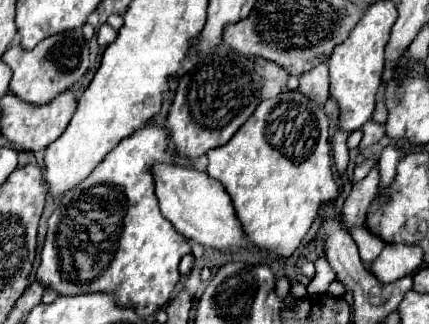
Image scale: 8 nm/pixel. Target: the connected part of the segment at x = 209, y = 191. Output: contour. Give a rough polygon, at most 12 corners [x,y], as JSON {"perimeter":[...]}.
{"perimeter":[[178,162],[152,164],[164,218],[218,250],[246,240],[224,186]]}

